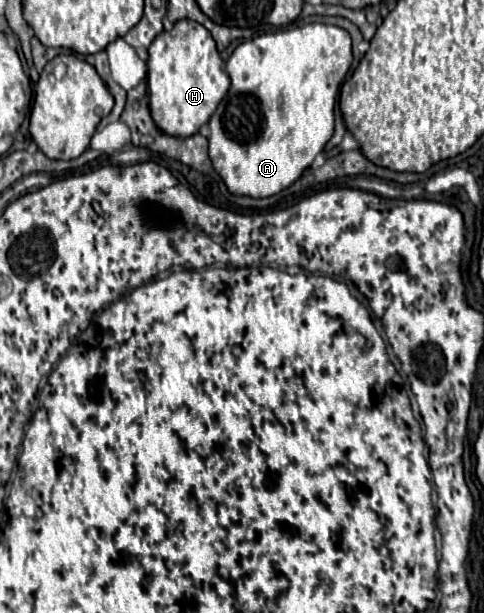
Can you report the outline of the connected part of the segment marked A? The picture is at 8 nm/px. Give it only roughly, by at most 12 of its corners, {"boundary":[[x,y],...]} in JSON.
{"boundary":[[351,37],[241,43],[211,117],[233,195],[291,187],[333,135]]}

